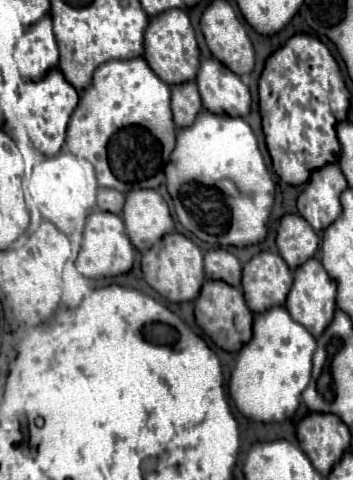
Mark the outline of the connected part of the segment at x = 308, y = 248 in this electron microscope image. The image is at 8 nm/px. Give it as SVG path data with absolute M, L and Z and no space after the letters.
M286 215L280 219L276 245L282 259L288 263L292 271L302 267L308 259L312 259L318 251L318 235L304 223L300 215Z

